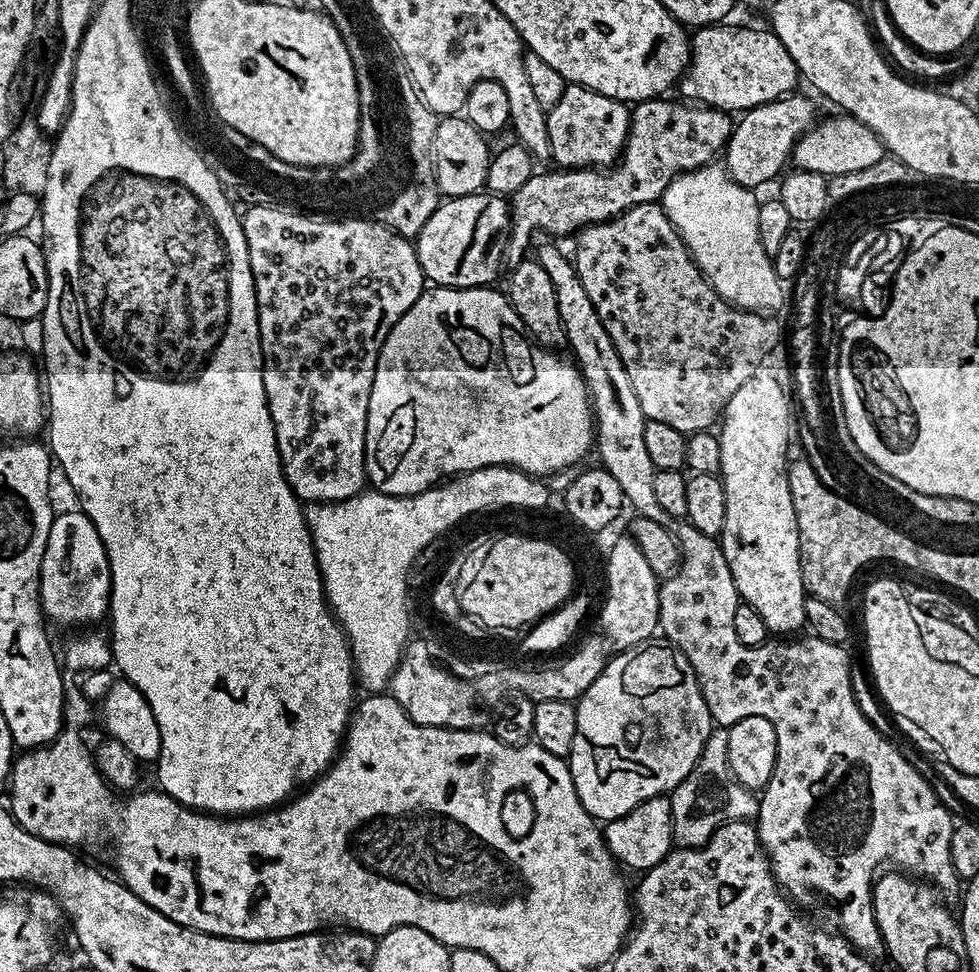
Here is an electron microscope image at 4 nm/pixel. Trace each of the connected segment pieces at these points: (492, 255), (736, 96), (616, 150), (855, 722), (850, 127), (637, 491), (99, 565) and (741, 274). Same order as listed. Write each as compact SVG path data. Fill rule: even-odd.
M473 194L445 199L438 210L430 214L430 222L426 222L415 238L414 247L420 269L433 285L441 288L495 285L496 275L505 263L511 226L510 204L505 197L493 195L489 198L484 194Z
M732 22L705 24L690 36L690 59L678 81L685 101L699 102L729 114L743 114L759 104L789 95L798 81L794 58L767 27L735 28Z
M568 84L558 106L546 113L548 117L548 137L550 138L551 159L557 160L561 169L596 168L612 166L621 159L621 153L628 140L630 108L625 101L615 100L606 94L598 94L581 84Z
M687 522L677 524L680 525L675 525L674 531L676 540L680 543L680 569L669 580L663 581L660 585L659 631L662 636L664 632L663 639L665 641L675 644L678 650L682 650L682 654L686 654L686 658L700 683L708 712L717 725L731 726L737 724L742 718L761 716L774 726L776 731L776 761L774 762L774 770L770 774L770 782L764 787L762 795L759 797L758 831L760 845L764 847L764 852L768 855L768 861L772 864L772 874L776 877L777 884L780 885L780 891L792 901L797 909L803 910L809 917L823 922L829 929L838 930L839 935L852 943L857 952L861 954L883 953L885 951L884 940L880 937L880 930L876 925L876 914L872 905L872 885L878 873L885 866L891 866L893 869L907 875L931 882L941 893L947 894L947 892L954 891L956 887L959 889L962 881L956 875L954 862L952 861L954 819L952 820L951 814L948 813L947 806L940 804L935 790L924 781L923 774L864 717L864 712L860 709L859 702L856 701L856 692L852 689L852 664L848 661L847 652L849 649L842 644L826 642L814 634L801 635L799 638L776 638L771 642L765 642L758 646L746 646L746 642L742 642L734 630L734 614L736 613L736 605L741 603L741 598L736 592L734 578L730 574L730 566L726 562L723 550L720 548L719 539L702 534L702 530L698 530L693 524Z
M835 115L829 120L821 119L813 123L812 127L800 137L800 141L794 146L791 158L791 163L796 168L829 177L866 170L866 166L874 166L874 162L885 159L886 149L879 136L853 116Z
M548 243L552 244L542 245L536 256L556 287L558 318L562 318L564 338L567 347L572 347L571 355L584 378L584 385L588 387L594 417L594 444L598 452L600 448L599 463L614 474L618 486L622 486L625 501L631 507L633 504L643 519L668 524L670 517L662 506L658 506L658 498L654 498L654 469L646 451L646 442L642 442L645 419L642 406L638 406L638 394L634 394L634 386L630 386L630 374L626 374L626 366L622 366L622 358L618 358L618 350L614 350L614 342L610 342L610 334L606 334L606 326L602 326L594 302L590 302L583 289L573 261L554 245L557 243Z
M75 510L76 512L64 512L53 519L50 526L50 538L46 546L46 554L42 558L42 566L40 567L40 606L44 610L44 615L53 625L56 624L86 624L82 626L96 626L100 619L107 617L110 612L112 603L112 575L110 574L110 562L108 555L104 549L102 538L98 534L98 530L94 526L94 522L88 516L84 515L83 511Z
M712 162L670 182L662 207L713 290L735 308L764 314L764 260L768 255L758 238L761 201L756 195L753 189L734 182L727 167Z

